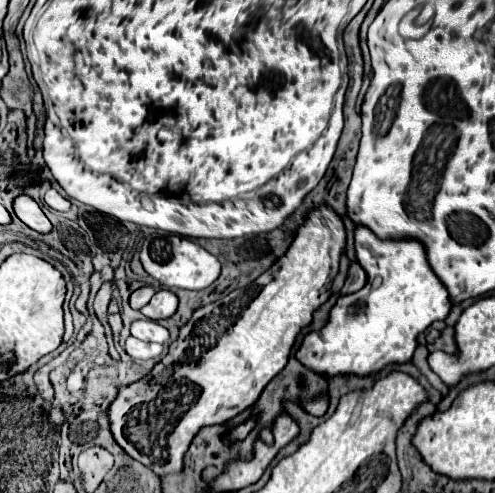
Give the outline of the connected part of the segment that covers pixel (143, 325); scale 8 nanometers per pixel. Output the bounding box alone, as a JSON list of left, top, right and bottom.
[130,320,168,344]

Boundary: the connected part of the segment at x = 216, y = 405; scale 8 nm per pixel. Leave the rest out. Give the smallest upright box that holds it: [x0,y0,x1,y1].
[106,204,346,476]

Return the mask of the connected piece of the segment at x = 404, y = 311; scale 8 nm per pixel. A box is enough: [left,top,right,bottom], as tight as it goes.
[298,224,452,376]

